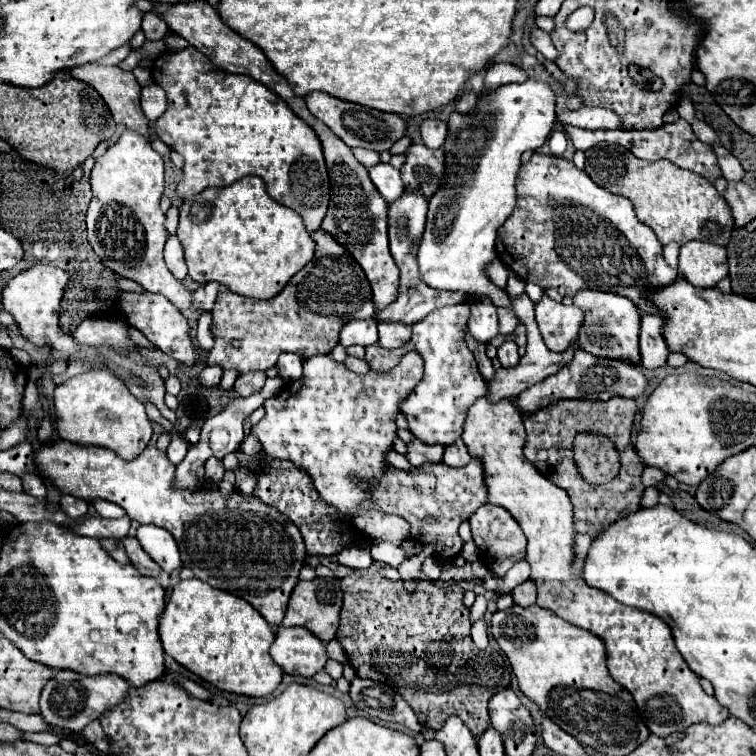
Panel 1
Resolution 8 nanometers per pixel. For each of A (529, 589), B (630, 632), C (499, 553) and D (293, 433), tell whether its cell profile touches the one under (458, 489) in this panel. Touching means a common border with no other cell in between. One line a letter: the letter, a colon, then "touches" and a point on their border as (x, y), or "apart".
A: apart
B: touches (484, 476)
C: touches (476, 509)
D: touches (394, 514)

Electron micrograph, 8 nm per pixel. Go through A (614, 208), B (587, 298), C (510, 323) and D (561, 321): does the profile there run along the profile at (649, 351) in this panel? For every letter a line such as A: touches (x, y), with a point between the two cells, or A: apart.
A: touches (651, 313)
B: touches (638, 337)
C: apart
D: apart

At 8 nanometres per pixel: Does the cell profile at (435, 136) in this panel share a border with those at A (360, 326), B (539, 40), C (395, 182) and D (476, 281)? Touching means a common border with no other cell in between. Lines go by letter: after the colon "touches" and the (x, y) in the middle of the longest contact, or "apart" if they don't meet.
A: apart
B: apart
C: apart
D: touches (446, 135)

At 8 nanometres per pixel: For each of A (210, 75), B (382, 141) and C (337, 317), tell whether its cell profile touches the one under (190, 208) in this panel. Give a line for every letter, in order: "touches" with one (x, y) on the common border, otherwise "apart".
A: touches (266, 191)
B: apart
C: touches (286, 282)

